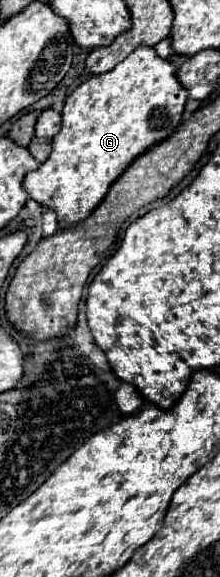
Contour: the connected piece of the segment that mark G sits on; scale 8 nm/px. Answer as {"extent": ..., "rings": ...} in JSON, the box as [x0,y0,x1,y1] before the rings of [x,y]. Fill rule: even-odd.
{"extent":[23,45,187,225],"rings":[[[139,45],[133,53],[123,59],[117,67],[107,73],[93,75],[85,83],[81,83],[65,101],[61,111],[63,127],[53,137],[53,151],[47,161],[39,165],[39,169],[29,171],[25,175],[23,187],[31,199],[39,201],[45,207],[57,211],[59,225],[83,221],[105,197],[109,185],[127,169],[127,165],[139,157],[143,151],[163,141],[181,121],[183,109],[187,101],[187,89],[179,83],[175,65],[169,59],[163,59],[149,45]]]}

